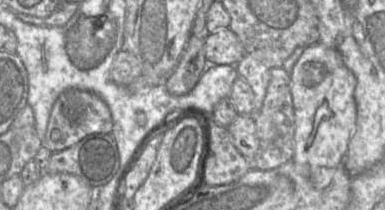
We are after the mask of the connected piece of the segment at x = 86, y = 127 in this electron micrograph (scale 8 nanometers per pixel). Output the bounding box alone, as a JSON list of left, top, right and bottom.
[41,87,113,152]

